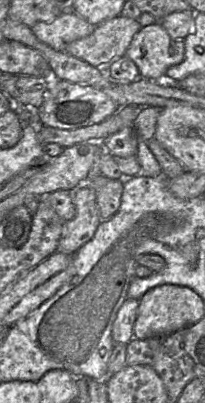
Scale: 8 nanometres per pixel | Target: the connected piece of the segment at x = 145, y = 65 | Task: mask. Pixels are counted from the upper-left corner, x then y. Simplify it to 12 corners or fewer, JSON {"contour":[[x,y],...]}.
{"contour":[[160,23],[140,29],[126,56],[141,77],[163,81],[185,43]]}

